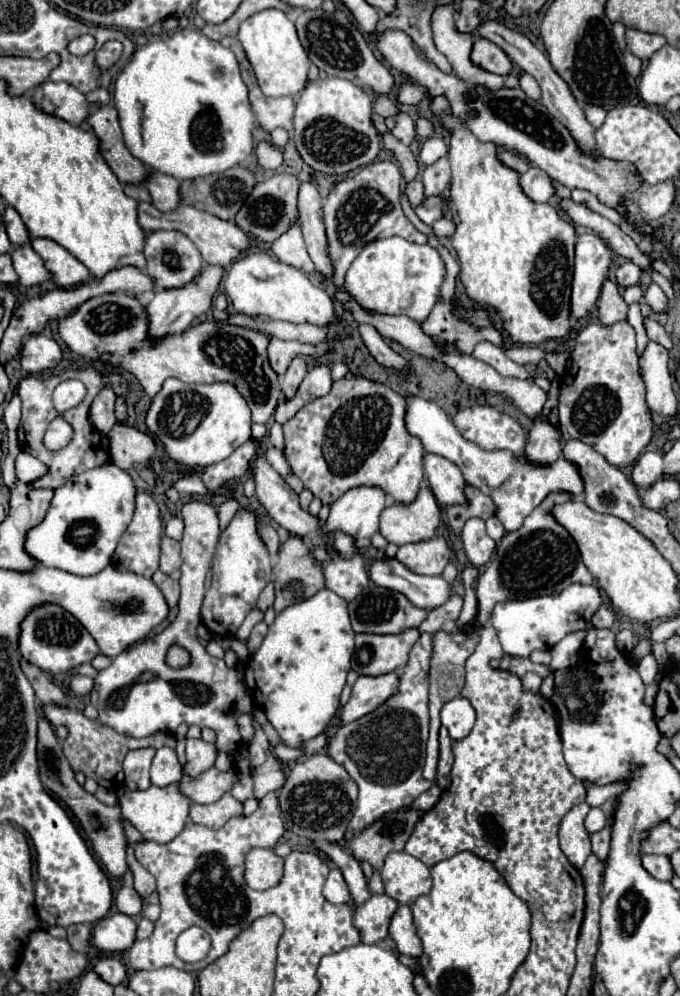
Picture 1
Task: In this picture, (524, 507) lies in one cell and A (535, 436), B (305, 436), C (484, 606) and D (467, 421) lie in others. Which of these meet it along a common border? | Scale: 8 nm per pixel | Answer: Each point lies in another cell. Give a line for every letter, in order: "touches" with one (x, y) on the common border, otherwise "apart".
A: touches (536, 462)
B: touches (407, 428)
C: touches (539, 504)
D: touches (479, 445)

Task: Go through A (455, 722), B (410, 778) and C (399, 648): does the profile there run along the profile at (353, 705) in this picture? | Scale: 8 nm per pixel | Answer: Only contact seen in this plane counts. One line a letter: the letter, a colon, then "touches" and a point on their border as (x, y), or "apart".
A: apart
B: touches (377, 706)
C: touches (380, 674)

